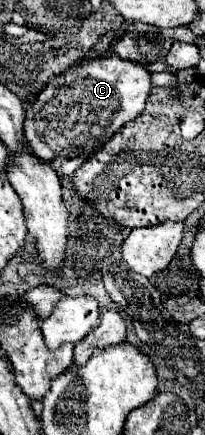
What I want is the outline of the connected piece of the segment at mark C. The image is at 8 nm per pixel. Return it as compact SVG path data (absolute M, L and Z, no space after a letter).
M107 55L87 61L57 75L25 111L25 149L39 161L53 163L93 153L107 143L125 123L137 119L151 91L151 75L145 67Z

